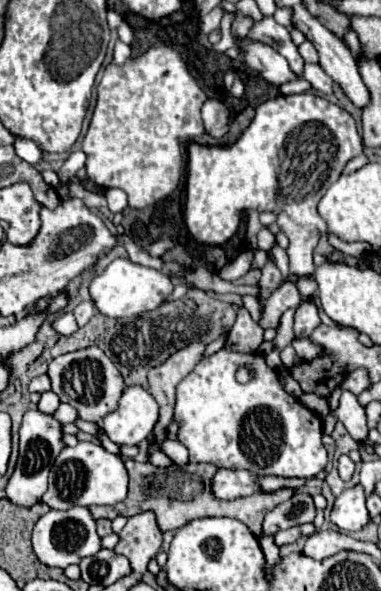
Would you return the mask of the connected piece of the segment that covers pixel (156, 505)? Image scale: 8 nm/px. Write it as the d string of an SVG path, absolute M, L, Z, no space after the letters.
M128 458L126 468L130 474L130 488L128 488L126 500L118 502L116 506L90 506L90 514L94 520L98 518L112 520L116 516L130 518L144 510L152 510L156 514L160 530L166 532L166 530L178 530L194 518L228 516L228 518L238 518L258 536L262 532L262 518L266 516L266 512L274 510L278 504L286 502L294 494L294 490L286 488L286 490L278 490L270 494L260 492L248 498L238 498L238 500L218 500L212 496L212 490L210 490L210 480L216 472L216 468L210 464L184 464L184 466L170 464L168 468L156 468L150 462L140 464Z

